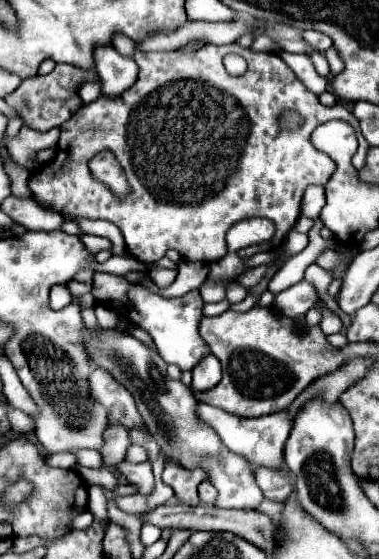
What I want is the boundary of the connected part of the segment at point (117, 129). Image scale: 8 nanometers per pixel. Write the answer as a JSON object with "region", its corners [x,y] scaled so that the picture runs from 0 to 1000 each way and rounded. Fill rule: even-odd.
{"region":[[[607,77],[607,81],[538,81],[533,88],[517,88],[517,91],[507,91],[507,88],[464,88],[464,91],[406,91],[406,95],[354,98],[354,109],[364,113],[364,123],[369,123],[364,145],[359,145],[343,159],[332,159],[332,166],[327,166],[322,174],[269,174],[269,170],[264,170],[248,184],[232,184],[232,188],[211,191],[174,220],[158,224],[158,252],[153,252],[153,267],[148,267],[142,284],[127,288],[127,292],[116,292],[106,302],[95,302],[95,306],[79,313],[79,320],[74,320],[74,331],[79,331],[84,345],[90,345],[90,356],[95,356],[100,363],[111,363],[111,367],[121,367],[121,370],[164,381],[169,388],[179,388],[179,392],[190,392],[190,395],[195,395],[195,392],[216,392],[216,388],[222,388],[222,392],[280,392],[280,395],[296,395],[301,403],[317,406],[317,413],[322,413],[322,420],[327,420],[327,431],[332,431],[338,453],[343,453],[348,460],[359,460],[364,467],[375,467],[375,470],[406,470],[406,467],[427,463],[443,445],[464,445],[491,467],[528,467],[528,470],[580,467],[580,463],[596,456],[596,413],[602,413],[617,399],[628,399],[628,392],[665,392],[665,388],[702,388],[702,392],[712,392],[712,395],[728,403],[728,417],[723,417],[723,424],[718,424],[712,431],[697,431],[697,435],[681,435],[681,438],[660,438],[660,442],[649,442],[649,445],[633,445],[628,456],[633,456],[639,463],[654,463],[654,460],[665,460],[670,453],[686,453],[686,449],[728,449],[728,445],[739,445],[755,417],[776,406],[781,392],[792,388],[792,360],[797,360],[802,338],[807,338],[813,331],[823,331],[823,327],[834,327],[834,331],[860,331],[860,324],[871,320],[871,313],[876,313],[881,302],[887,302],[887,292],[881,292],[865,277],[855,277],[855,274],[844,274],[844,270],[834,270],[834,267],[823,263],[823,256],[818,256],[818,238],[823,238],[839,224],[850,224],[850,220],[860,220],[860,216],[871,216],[871,213],[918,216],[918,220],[934,227],[939,242],[950,242],[950,224],[945,224],[945,213],[939,213],[908,188],[897,188],[897,184],[892,184],[887,191],[860,191],[860,188],[850,188],[850,184],[839,181],[839,174],[823,170],[823,166],[781,141],[781,134],[776,134],[770,123],[744,109],[739,98],[728,98],[728,95],[644,98],[644,91],[665,91],[665,88],[633,84],[628,77]],[[596,95],[628,95],[628,98],[639,98],[639,102],[649,106],[649,113],[654,113],[654,127],[649,127],[644,134],[633,134],[633,138],[607,134],[607,131],[591,123],[591,116],[586,116],[586,102],[591,102]],[[755,199],[781,199],[781,202],[802,213],[797,224],[786,224],[786,227],[776,227],[776,231],[744,227],[744,224],[739,224],[739,209],[744,209]],[[269,267],[296,270],[296,274],[306,277],[306,284],[317,288],[317,295],[327,299],[327,309],[332,309],[338,327],[343,327],[343,335],[348,335],[343,352],[311,356],[311,352],[301,352],[301,349],[290,345],[290,338],[285,338],[280,331],[264,331],[259,324],[243,320],[243,313],[237,313],[237,306],[232,306],[232,288],[237,288],[253,274],[264,274]]]}

